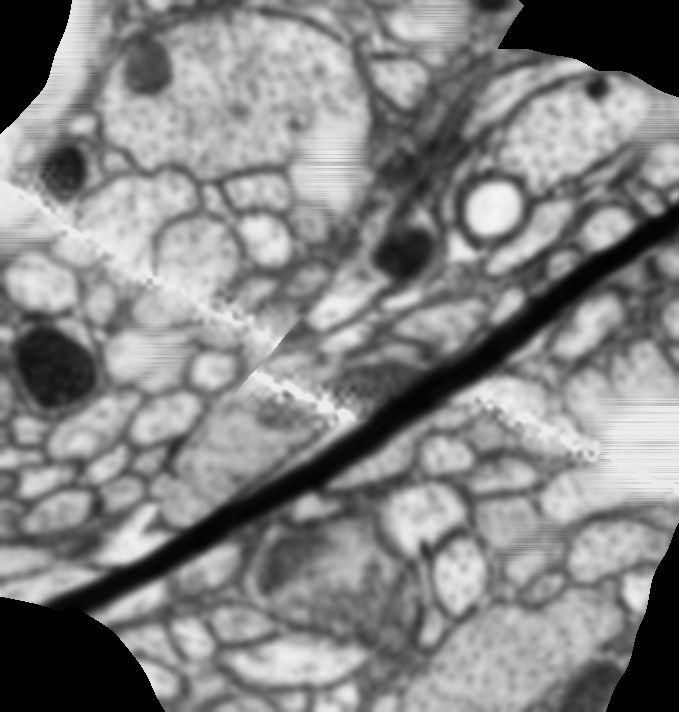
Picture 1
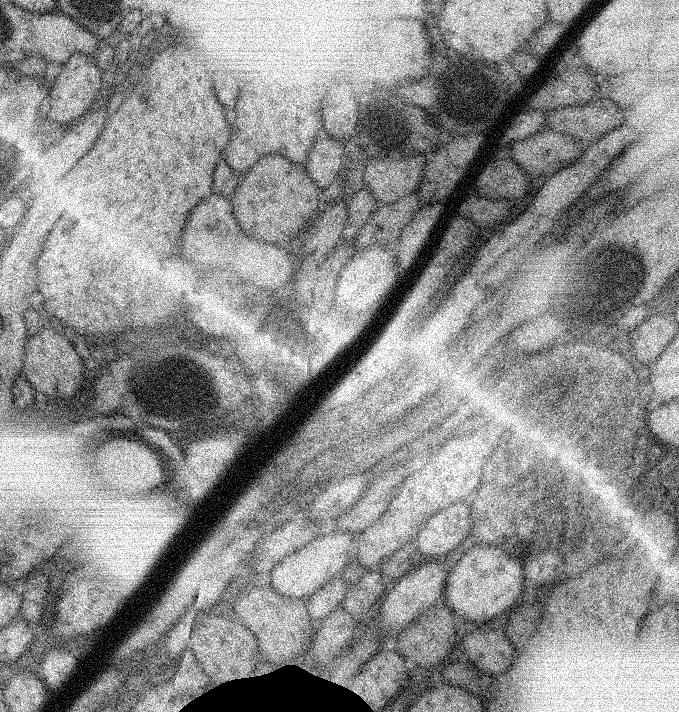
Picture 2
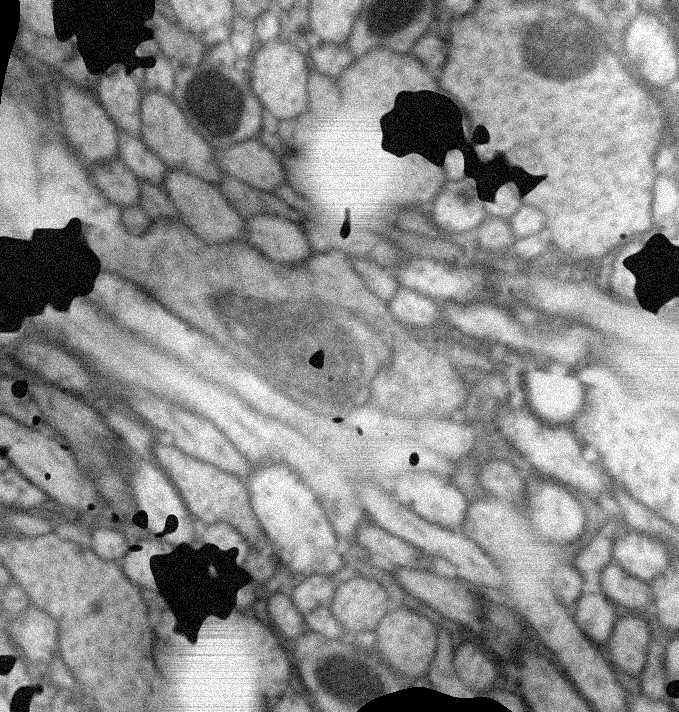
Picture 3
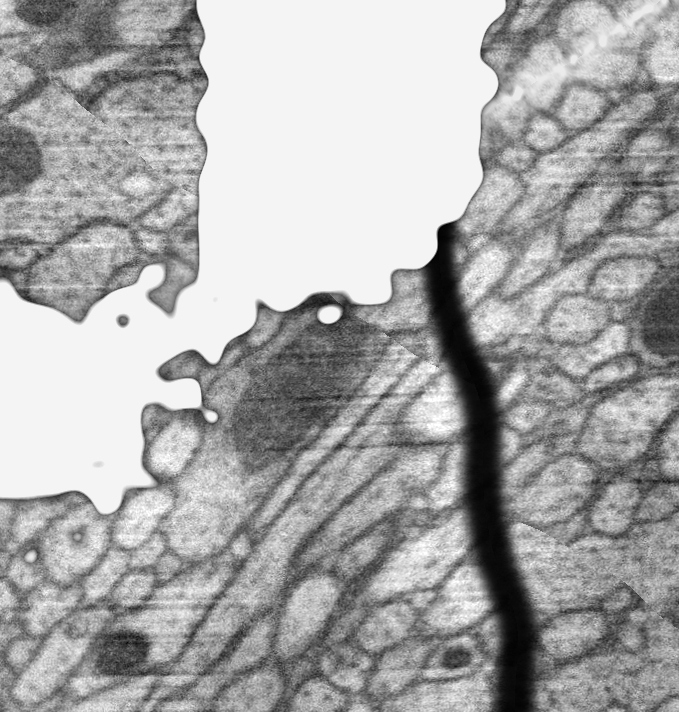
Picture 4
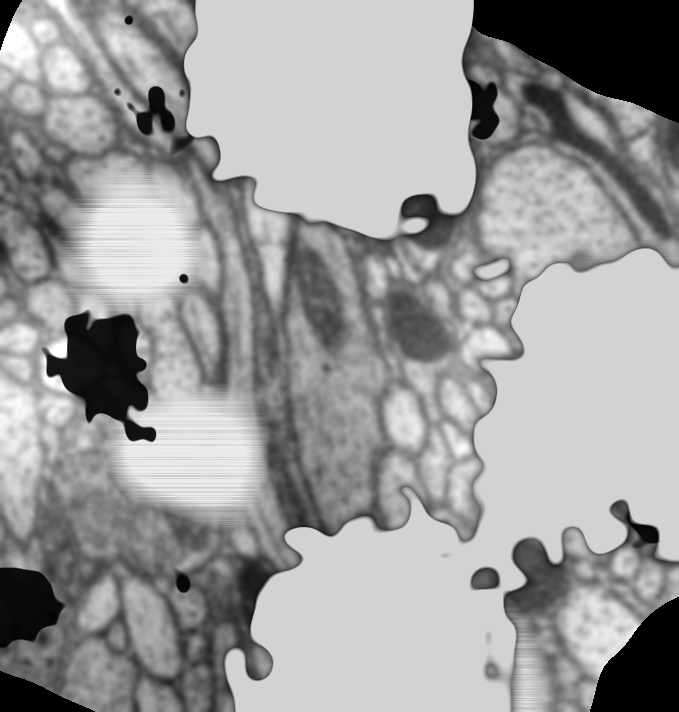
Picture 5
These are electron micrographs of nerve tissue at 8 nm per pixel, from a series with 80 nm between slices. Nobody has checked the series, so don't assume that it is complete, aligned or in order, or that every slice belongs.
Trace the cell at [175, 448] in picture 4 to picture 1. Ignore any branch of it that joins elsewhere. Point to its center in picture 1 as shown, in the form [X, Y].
[211, 371]

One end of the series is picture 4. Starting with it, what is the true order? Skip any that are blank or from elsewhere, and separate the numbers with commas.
4, 3, 1, 5, 2

